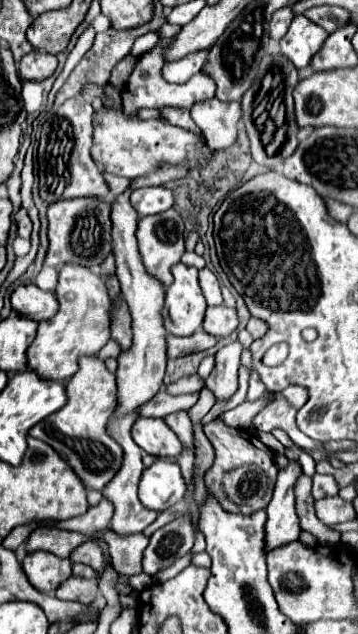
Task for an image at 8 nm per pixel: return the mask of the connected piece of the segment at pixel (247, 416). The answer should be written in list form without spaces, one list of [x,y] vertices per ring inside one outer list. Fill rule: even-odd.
[[[263,397],[259,401],[245,401],[243,405],[231,409],[231,411],[225,411],[219,415],[219,419],[229,425],[229,427],[235,427],[235,429],[247,429],[247,431],[253,431],[253,415],[259,413],[269,401]]]

